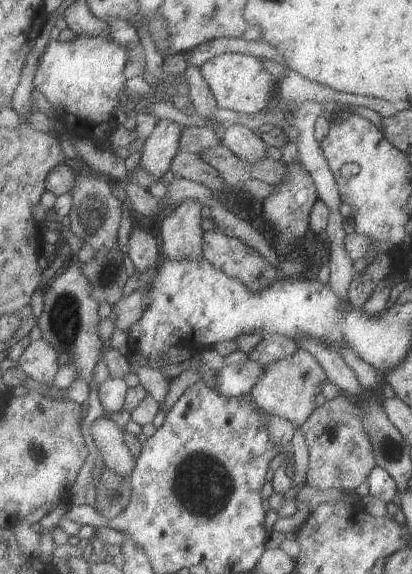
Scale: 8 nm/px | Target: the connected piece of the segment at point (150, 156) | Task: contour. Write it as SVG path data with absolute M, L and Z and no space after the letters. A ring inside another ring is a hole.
M170 119L158 120L144 142L140 165L158 180L172 169L173 159L181 150L183 129L184 127Z

